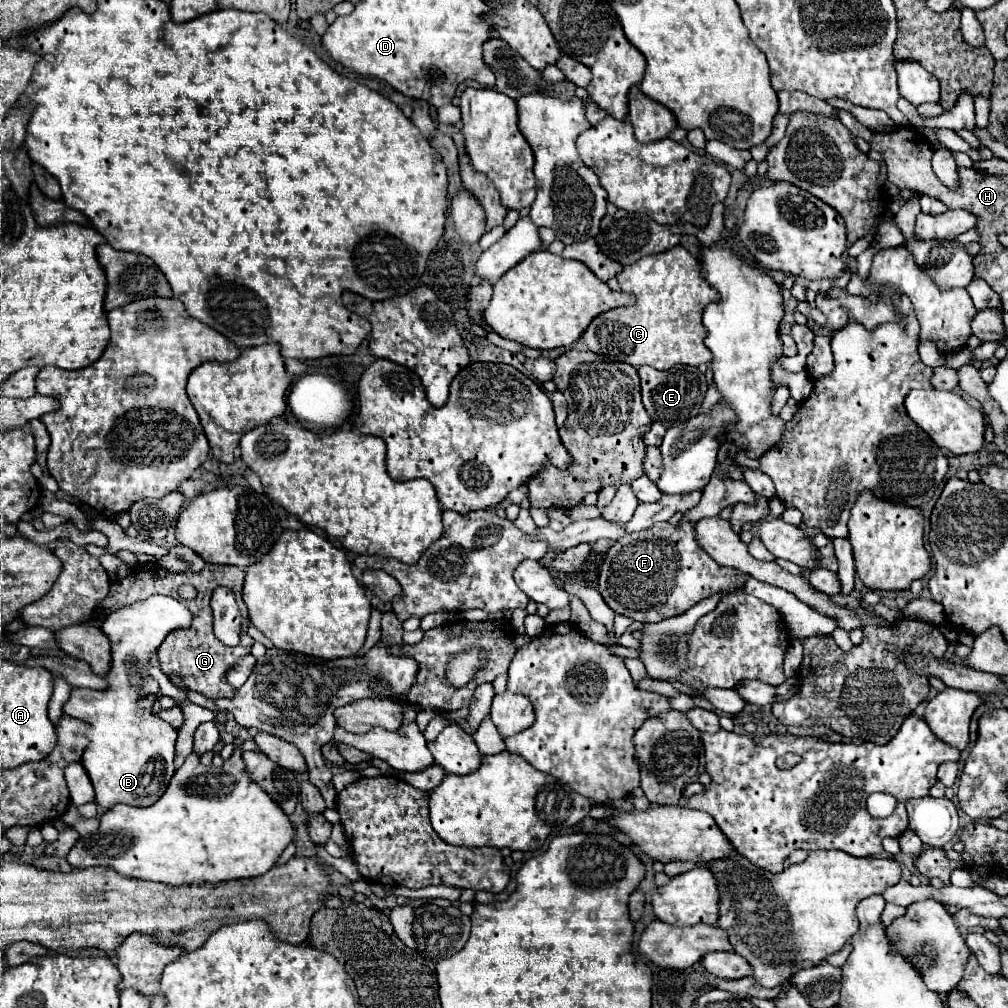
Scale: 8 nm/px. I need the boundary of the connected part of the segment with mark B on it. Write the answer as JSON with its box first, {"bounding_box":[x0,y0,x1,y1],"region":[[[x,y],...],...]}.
{"bounding_box":[64,594,192,810],"region":[[[154,594],[108,614],[102,624],[102,632],[112,644],[112,670],[106,676],[110,688],[74,688],[70,700],[64,704],[64,712],[68,716],[76,716],[92,726],[90,744],[84,750],[82,766],[92,780],[96,804],[104,810],[110,810],[116,804],[150,806],[166,792],[170,784],[178,734],[168,722],[152,714],[150,708],[140,708],[136,700],[160,690],[158,682],[148,678],[148,656],[158,650],[170,630],[190,628],[190,624],[192,612],[184,606],[184,602],[162,594]]]}

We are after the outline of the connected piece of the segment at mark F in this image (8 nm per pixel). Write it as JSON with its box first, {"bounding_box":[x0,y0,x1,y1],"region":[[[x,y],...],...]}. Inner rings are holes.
{"bounding_box":[598,522,744,622],"region":[[[658,522],[648,530],[622,536],[606,552],[598,592],[604,602],[616,612],[638,622],[660,622],[676,616],[718,592],[732,592],[744,586],[744,574],[732,568],[718,566],[694,538],[694,524],[682,522],[680,526]]]}

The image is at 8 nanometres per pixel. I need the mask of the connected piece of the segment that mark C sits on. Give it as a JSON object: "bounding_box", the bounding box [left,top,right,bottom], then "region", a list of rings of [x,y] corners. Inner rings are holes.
{"bounding_box":[580,246,718,370],"region":[[[674,246],[662,254],[652,254],[640,258],[640,262],[634,262],[630,266],[624,266],[620,274],[616,274],[616,280],[620,282],[624,292],[630,292],[636,296],[636,304],[630,308],[614,308],[600,316],[596,316],[590,326],[580,336],[580,342],[586,344],[586,348],[594,354],[600,354],[604,360],[614,362],[628,362],[634,368],[648,364],[656,370],[670,370],[674,364],[688,364],[698,366],[702,362],[710,362],[712,354],[704,346],[706,330],[702,324],[702,310],[718,300],[716,290],[706,282],[702,264],[698,258],[694,258],[684,246]]]}

